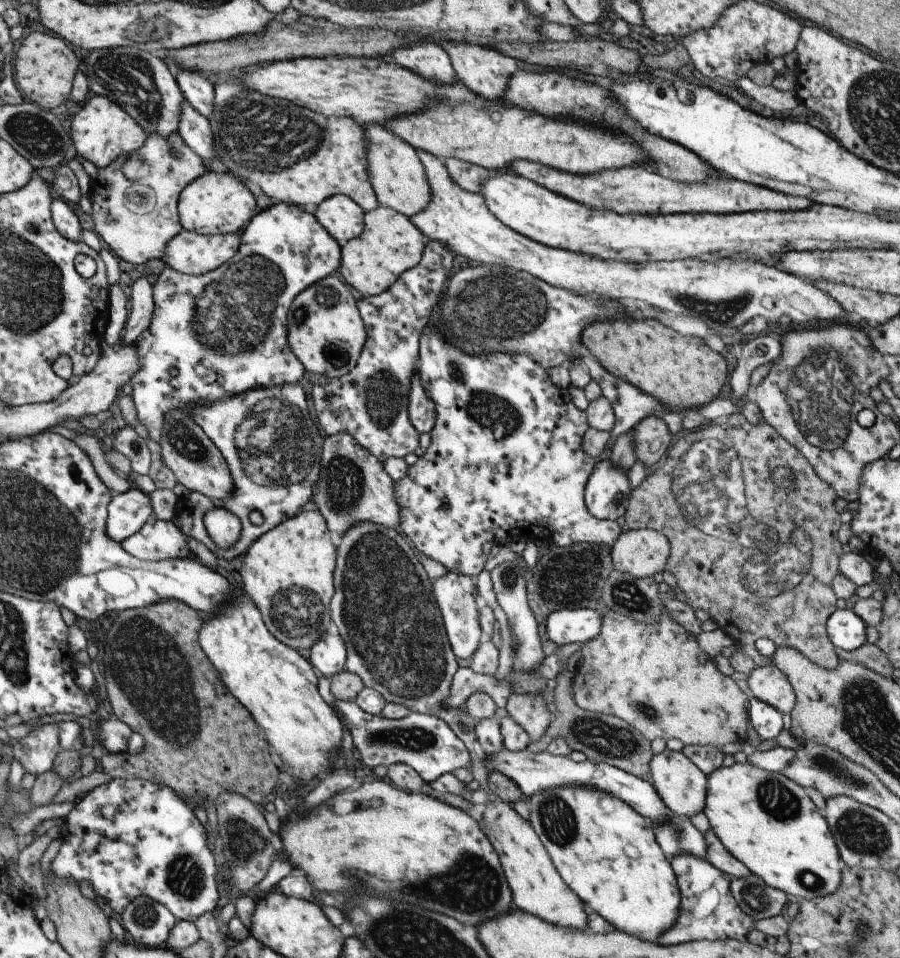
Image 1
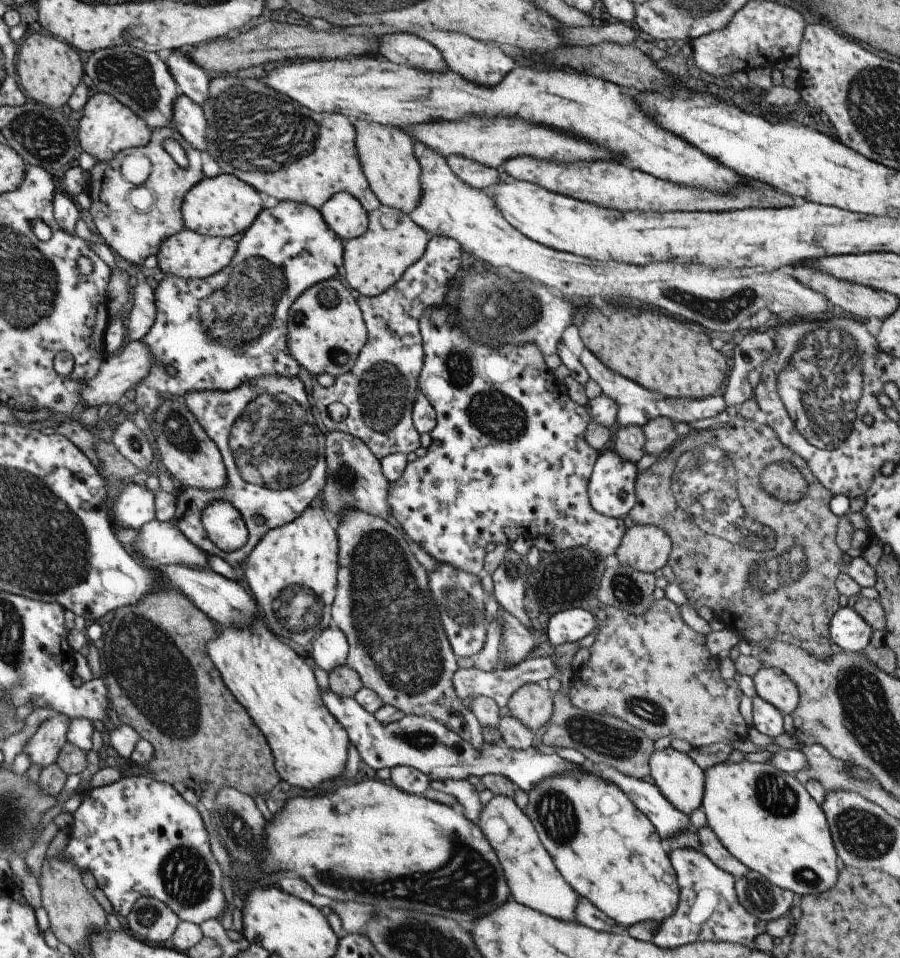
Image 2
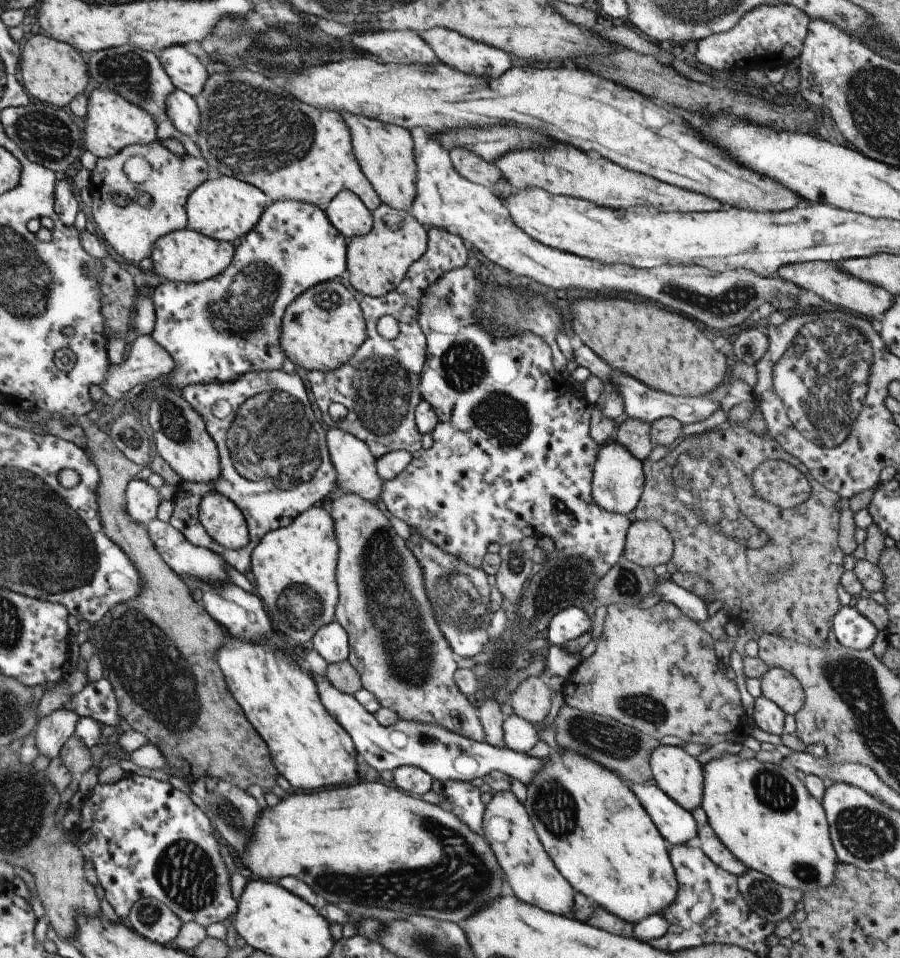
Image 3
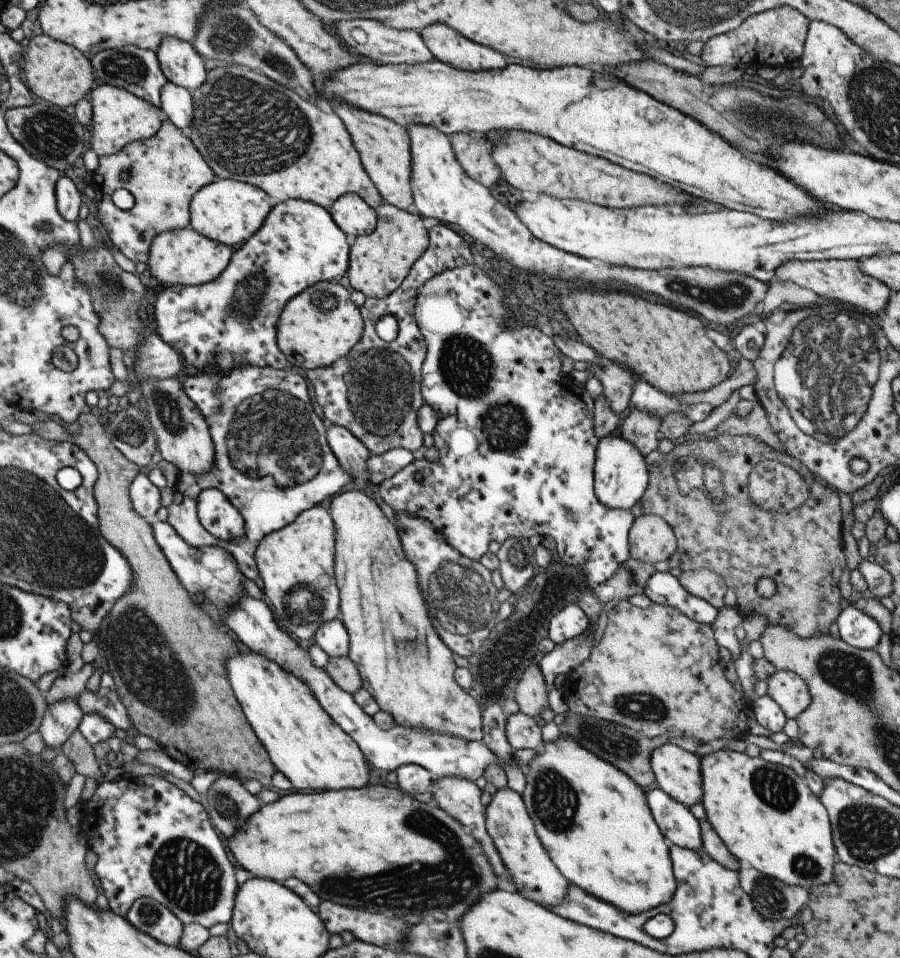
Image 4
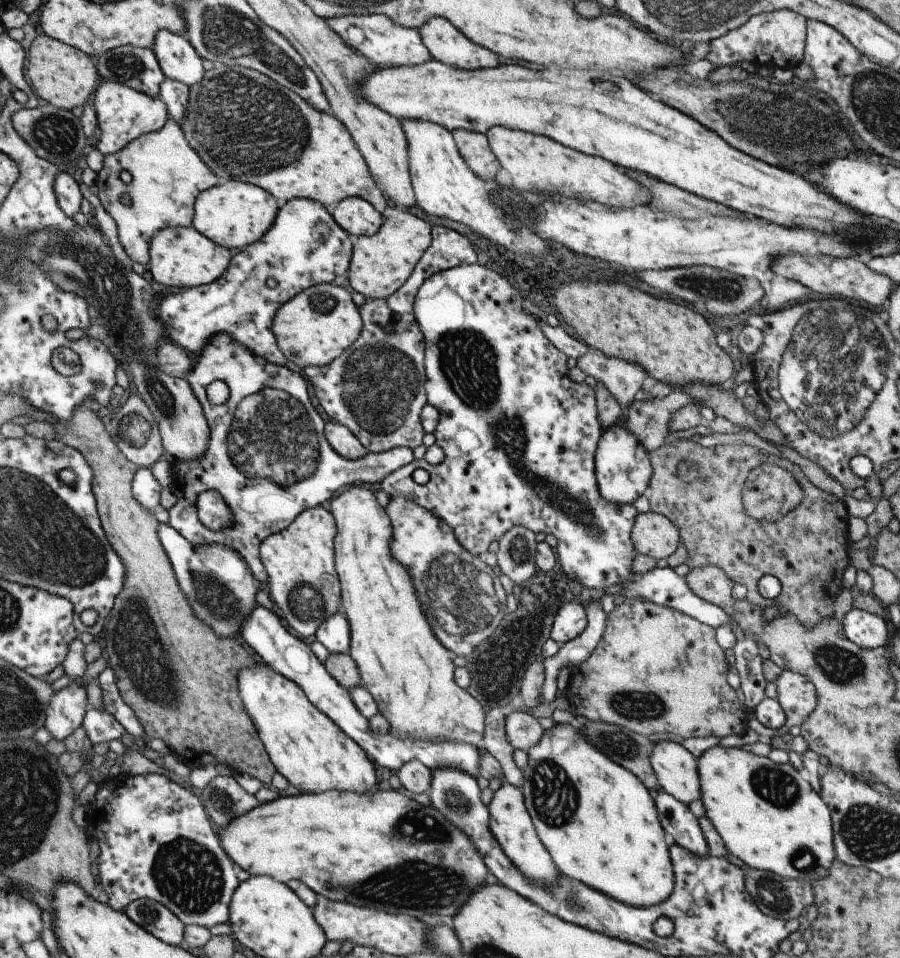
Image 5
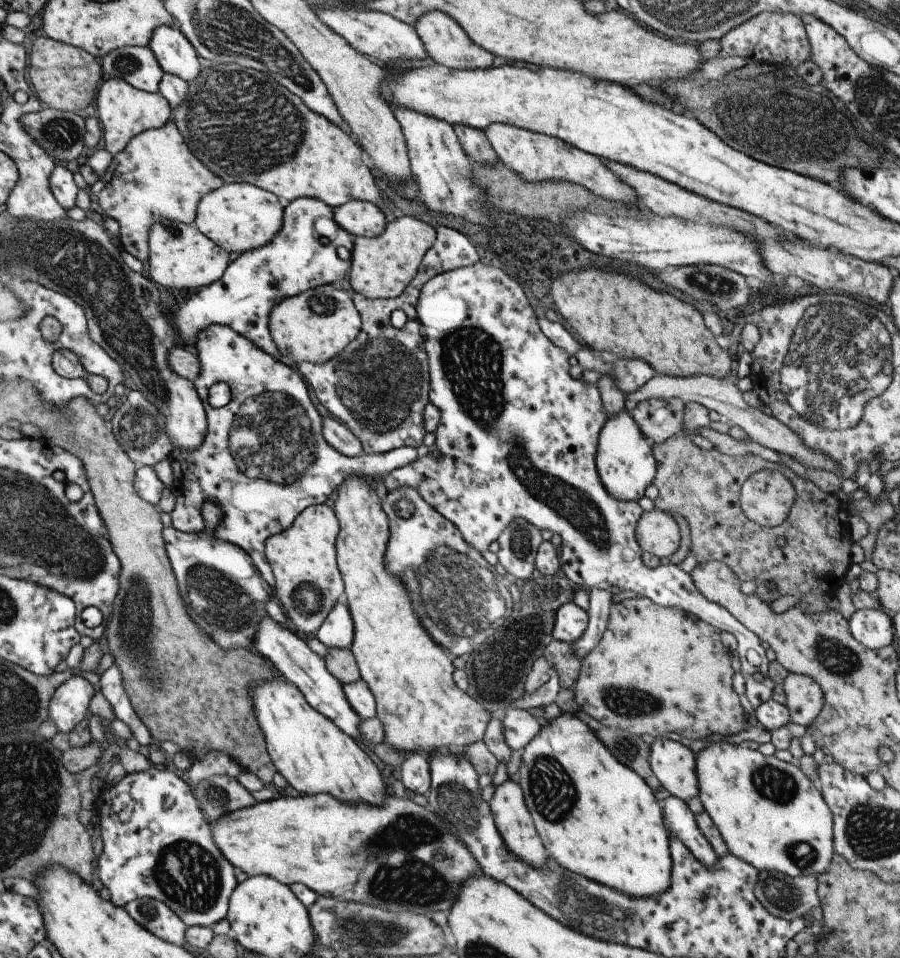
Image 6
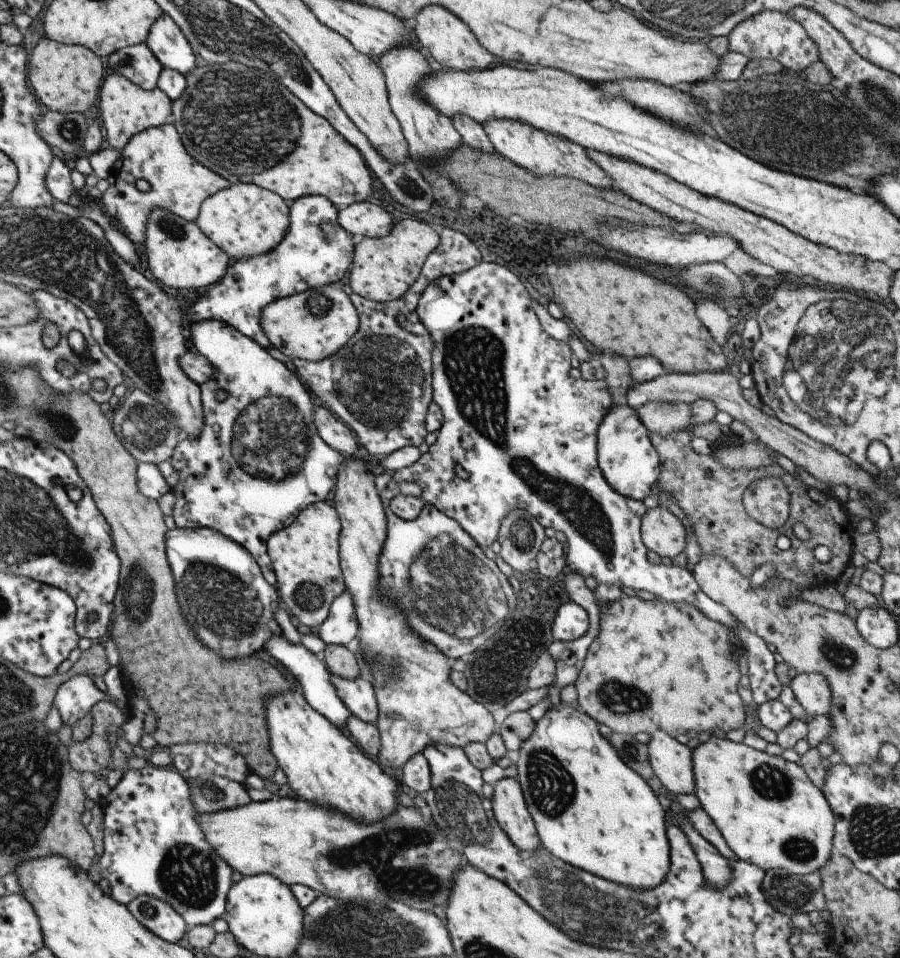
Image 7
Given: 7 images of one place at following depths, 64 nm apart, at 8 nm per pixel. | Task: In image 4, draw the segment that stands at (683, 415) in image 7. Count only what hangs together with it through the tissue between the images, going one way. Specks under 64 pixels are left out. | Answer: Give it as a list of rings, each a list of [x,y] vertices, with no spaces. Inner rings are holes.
[[[741,357],[738,360],[735,372],[732,376],[726,378],[723,383],[712,387],[707,391],[700,391],[699,393],[680,393],[679,395],[672,395],[678,398],[682,404],[690,405],[694,403],[708,403],[713,407],[718,407],[723,402],[726,402],[734,390],[740,389],[744,386],[754,386],[757,381],[757,372],[754,368],[753,362],[747,358]],[[637,408],[629,409],[623,418],[624,421],[618,428],[621,437],[634,444],[646,457],[658,448],[662,418]]]

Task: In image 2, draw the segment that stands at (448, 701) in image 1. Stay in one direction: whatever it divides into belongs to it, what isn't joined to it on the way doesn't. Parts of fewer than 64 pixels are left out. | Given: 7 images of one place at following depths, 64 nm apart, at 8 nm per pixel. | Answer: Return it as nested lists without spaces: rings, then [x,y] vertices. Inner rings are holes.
[[[535,658],[532,660],[522,660],[518,665],[513,666],[512,669],[506,671],[484,672],[474,667],[460,667],[454,674],[453,686],[456,696],[463,701],[469,701],[476,696],[484,696],[492,698],[497,703],[499,708],[508,705],[512,694],[530,683],[538,683],[540,680],[548,680],[551,677],[557,676],[557,666],[555,661],[551,658]]]

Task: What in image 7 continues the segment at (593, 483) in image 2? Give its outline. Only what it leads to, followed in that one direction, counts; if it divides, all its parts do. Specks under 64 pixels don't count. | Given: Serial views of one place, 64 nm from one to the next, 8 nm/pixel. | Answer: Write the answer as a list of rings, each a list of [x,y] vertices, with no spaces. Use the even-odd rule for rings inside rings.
[[[627,403],[612,406],[599,425],[597,461],[608,484],[620,494],[637,501],[650,496],[652,484],[658,482],[662,469],[658,451],[651,443],[649,430],[642,424],[637,410]]]

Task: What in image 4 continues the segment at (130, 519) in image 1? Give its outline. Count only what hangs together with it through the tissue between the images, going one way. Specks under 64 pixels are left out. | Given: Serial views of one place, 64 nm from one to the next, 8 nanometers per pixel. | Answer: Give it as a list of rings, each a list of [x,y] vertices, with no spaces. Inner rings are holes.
[[[138,473],[138,476],[131,482],[129,488],[131,505],[141,514],[150,524],[156,518],[156,512],[160,505],[160,489],[154,485],[147,474]]]

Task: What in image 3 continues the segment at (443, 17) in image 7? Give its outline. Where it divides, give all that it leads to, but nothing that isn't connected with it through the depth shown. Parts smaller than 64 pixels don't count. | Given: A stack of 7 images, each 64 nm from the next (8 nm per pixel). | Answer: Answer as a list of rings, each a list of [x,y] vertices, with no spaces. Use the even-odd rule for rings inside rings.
[[[434,27],[421,31],[419,35],[428,43],[440,62],[463,72],[464,74],[481,77],[499,77],[511,66],[510,56],[498,48],[492,48],[486,43],[472,40],[455,30],[446,27]]]

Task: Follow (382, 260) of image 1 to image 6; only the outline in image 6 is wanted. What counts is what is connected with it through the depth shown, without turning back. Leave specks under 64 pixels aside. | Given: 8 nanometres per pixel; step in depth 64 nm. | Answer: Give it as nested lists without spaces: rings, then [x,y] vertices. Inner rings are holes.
[[[411,216],[389,218],[385,231],[379,237],[358,237],[351,255],[350,284],[369,299],[393,299],[416,276],[424,255],[436,242],[435,228]]]

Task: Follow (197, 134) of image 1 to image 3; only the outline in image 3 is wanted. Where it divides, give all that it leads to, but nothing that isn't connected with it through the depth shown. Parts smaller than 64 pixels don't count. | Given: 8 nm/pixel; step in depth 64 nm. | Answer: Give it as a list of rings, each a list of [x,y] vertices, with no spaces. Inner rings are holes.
[[[178,89],[170,92],[166,100],[166,113],[180,133],[194,140],[200,130],[200,110],[194,97]]]

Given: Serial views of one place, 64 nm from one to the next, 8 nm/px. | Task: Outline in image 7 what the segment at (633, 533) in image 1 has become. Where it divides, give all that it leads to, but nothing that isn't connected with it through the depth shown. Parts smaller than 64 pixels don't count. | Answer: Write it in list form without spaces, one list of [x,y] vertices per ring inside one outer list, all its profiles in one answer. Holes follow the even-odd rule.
[[[664,506],[647,509],[641,520],[641,537],[649,550],[661,557],[673,559],[686,548],[684,524]]]

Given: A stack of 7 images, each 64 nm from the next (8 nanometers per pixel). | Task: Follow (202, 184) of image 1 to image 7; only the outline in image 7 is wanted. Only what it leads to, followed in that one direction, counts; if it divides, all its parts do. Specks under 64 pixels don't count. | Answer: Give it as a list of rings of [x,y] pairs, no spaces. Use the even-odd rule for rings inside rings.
[[[237,182],[210,195],[202,203],[195,223],[231,261],[260,257],[284,240],[290,224],[289,207],[288,201],[271,190],[252,183]]]

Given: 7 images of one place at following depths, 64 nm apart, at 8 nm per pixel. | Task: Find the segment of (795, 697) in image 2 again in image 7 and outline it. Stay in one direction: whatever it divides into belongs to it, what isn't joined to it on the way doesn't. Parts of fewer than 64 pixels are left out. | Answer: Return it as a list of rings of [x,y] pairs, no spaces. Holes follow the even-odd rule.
[[[798,673],[790,686],[796,700],[812,718],[829,714],[833,692],[826,675],[822,673]]]

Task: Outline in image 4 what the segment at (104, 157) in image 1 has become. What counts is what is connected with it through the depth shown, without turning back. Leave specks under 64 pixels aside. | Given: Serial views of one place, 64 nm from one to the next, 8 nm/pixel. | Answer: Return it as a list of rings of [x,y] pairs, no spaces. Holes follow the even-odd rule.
[[[95,85],[88,95],[92,106],[92,125],[89,130],[89,148],[100,158],[117,154],[124,146],[152,138],[163,122],[162,109],[150,106],[150,102],[134,96],[128,90],[116,86]]]

